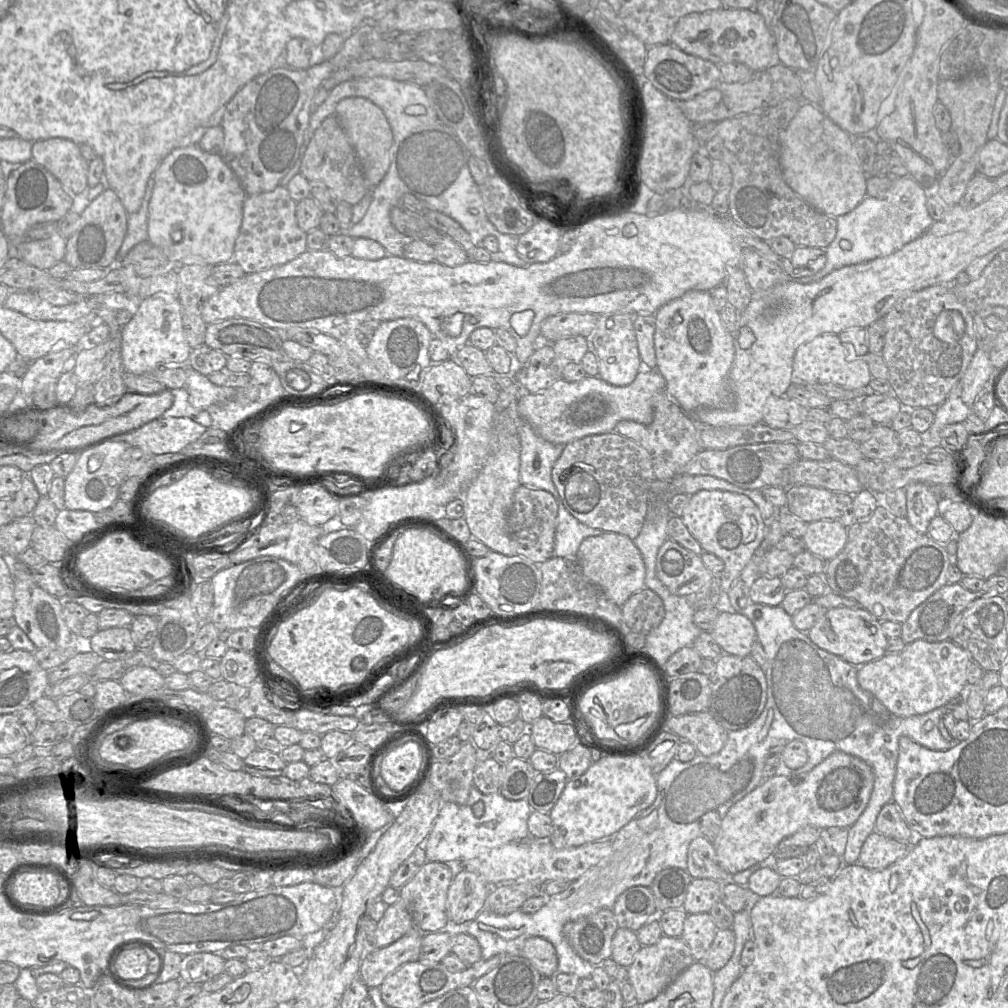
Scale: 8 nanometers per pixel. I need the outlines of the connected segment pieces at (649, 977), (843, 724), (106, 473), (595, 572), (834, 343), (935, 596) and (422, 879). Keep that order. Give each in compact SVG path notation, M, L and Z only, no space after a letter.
M662 935L657 943L641 946L628 969L628 982L635 990L635 1003L640 1005L656 998L685 969L695 962L689 946L681 937Z
M751 602L739 613L745 615L753 623L756 640L762 645L766 654L765 664L761 668L767 683L767 701L760 716L745 728L728 731L724 747L712 756L697 753L689 762L674 758L656 775L655 801L619 830L611 842L610 854L572 881L566 890L546 897L545 904L537 912L528 914L518 910L507 915L498 915L483 909L468 924L466 931L478 941L482 959L489 959L495 955L519 955L525 940L537 936L546 939L554 946L558 958L558 972L574 974L580 979L590 978L595 966L573 951L563 936L564 925L592 915L603 908L612 909L618 896L625 890L633 886L650 887L656 875L666 868L687 870L687 853L690 843L695 838L704 836L706 826L714 823L720 826L728 810L768 778L768 766L765 760L769 750L774 746L786 745L791 740L800 740L805 744L808 760L804 766L792 770L790 775L809 772L831 753L837 751L856 756L871 766L874 773L874 785L865 810L849 828L830 827L827 829L832 840L833 854L841 857L843 863L848 865L858 862L863 843L875 831L875 823L880 810L885 804L893 801L899 738L910 737L931 750L948 750L956 744L946 741L940 733L939 721L944 715L943 707L910 717L894 715L870 692L861 688L857 680L858 667L816 646L809 639L807 632L801 632L795 628L792 616L780 605L768 606Z
M109 440L79 454L74 468L64 478L65 508L93 514L110 509L118 500L119 489L127 479L123 454L129 446L125 442Z
M603 532L599 536L585 538L577 551L576 563L583 575L620 607L623 606L632 594L645 587L646 569L642 555L633 540L625 535L616 532Z
M825 333L797 348L793 359L793 378L803 383L834 384L849 390L869 391L868 385L872 376L865 358L855 356L852 351L841 342L838 334Z
M947 583L939 588L923 603L917 606L902 623L901 638L906 644L922 639L928 642L949 640L962 612L975 600L984 597L999 596L994 592L980 590L972 592L961 583Z
M426 861L417 873L399 889L400 900L410 914L415 929L419 932L425 934L450 928L447 916L447 893L454 875L454 865Z

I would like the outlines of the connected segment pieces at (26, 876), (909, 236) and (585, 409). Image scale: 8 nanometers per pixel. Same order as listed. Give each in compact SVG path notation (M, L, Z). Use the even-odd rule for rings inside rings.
M26 872L16 876L10 886L12 897L31 905L51 905L58 901L58 876L49 872Z
M910 176L893 177L890 188L881 198L866 196L852 211L836 218L836 236L825 249L826 263L819 272L789 280L801 284L817 282L836 269L886 257L901 249L920 237L935 222L927 208L930 193L933 192ZM843 239L852 243L851 249L841 249L840 241Z
M656 370L638 372L633 382L626 386L614 386L599 376L586 375L577 382L561 378L550 387L537 393L528 393L518 400L518 413L537 435L548 442L567 444L590 435L613 431L618 422L631 420L649 425L654 412L652 397L666 391L664 377Z

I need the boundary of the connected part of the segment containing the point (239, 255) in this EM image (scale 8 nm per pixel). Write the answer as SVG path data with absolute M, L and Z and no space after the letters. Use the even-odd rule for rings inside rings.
M281 185L270 192L246 197L243 204L242 224L232 259L246 274L283 265L307 251L307 233L297 224L296 205L287 187Z

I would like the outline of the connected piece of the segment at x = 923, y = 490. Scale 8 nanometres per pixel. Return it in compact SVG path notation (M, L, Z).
M911 483L904 490L907 507L905 518L915 530L927 534L929 523L938 514L937 498L930 485L925 483Z

